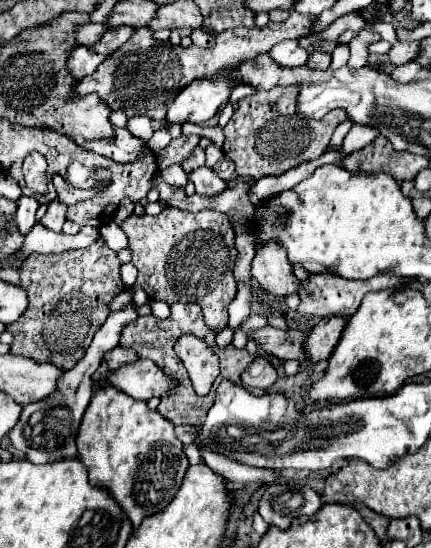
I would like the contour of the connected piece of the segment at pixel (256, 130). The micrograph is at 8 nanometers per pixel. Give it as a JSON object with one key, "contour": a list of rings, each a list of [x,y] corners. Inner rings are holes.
{"contour":[[[297,85],[273,87],[271,91],[257,91],[237,103],[229,123],[223,127],[223,153],[237,165],[237,175],[261,179],[265,175],[281,175],[303,161],[317,159],[325,153],[335,127],[345,121],[343,109],[333,109],[323,119],[313,121],[297,113]]]}

